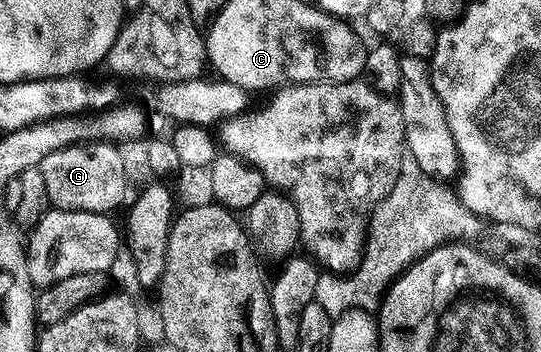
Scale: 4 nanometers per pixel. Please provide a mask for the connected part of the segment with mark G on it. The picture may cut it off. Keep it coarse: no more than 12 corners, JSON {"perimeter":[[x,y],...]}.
{"perimeter":[[109,141],[47,153],[40,168],[59,211],[113,213],[125,163]]}

